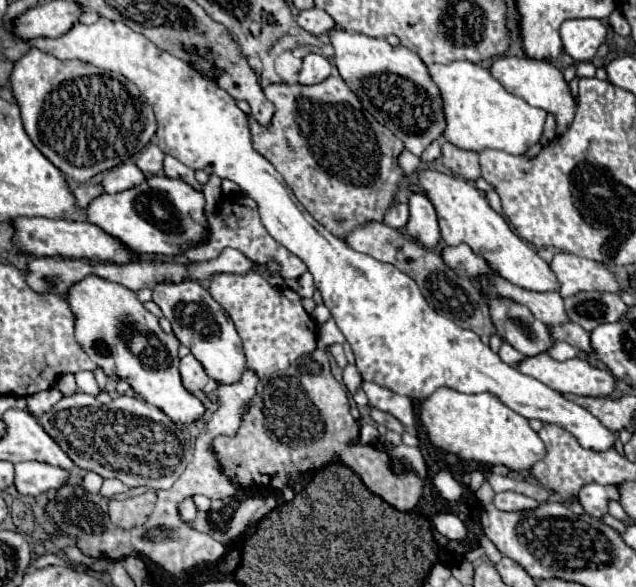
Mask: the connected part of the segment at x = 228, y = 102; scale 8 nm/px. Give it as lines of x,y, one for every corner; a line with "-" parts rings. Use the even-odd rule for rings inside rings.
100,17
92,25
76,23
62,37
56,37
56,39
40,37
40,39
28,41
28,43
30,43
30,47
38,47
38,49
44,49
46,53
54,53
54,57
58,57
58,59
80,59
80,61
92,63
100,69
114,71
114,73
128,77
140,89
140,93
144,93
144,97
148,99
148,103
154,109
154,115
158,121
158,131
156,131
154,143
166,155
180,159
184,165
188,165
192,169
202,169
208,175
218,175
220,179
230,179
230,181
238,183
240,189
244,193
248,193
258,203
260,217
262,217
266,231
280,245
284,245
288,251
292,251
296,257
300,257
306,263
308,271
312,273
314,285
324,297
324,305
330,309
332,319
336,321
336,325
340,327
340,331
344,333
346,341
350,343
350,347
356,355
356,367
364,381
372,381
376,385
392,389
394,393
400,393
400,395
406,395
406,397
412,397
418,401
424,401
438,387
452,387
460,393
492,393
504,405
508,405
510,409
514,409
516,413
520,413
526,419
540,419
544,423
556,423
556,425
564,427
586,449
604,451
614,445
612,431
608,431
596,417
592,417
592,413
588,413
586,409
582,409
576,403
566,401
558,391
536,381
534,377
528,377
528,375
520,373
518,369
506,365
498,357
498,353
494,353
488,345
484,345
480,341
480,337
474,331
462,329
454,321
438,315
428,305
428,301
424,299
424,295
420,293
420,289
412,281
412,277
398,271
394,265
376,261
374,257
354,251
350,245
346,245
344,241
334,237
330,231
326,231
296,199
296,195
286,185
282,175
258,151
254,151
252,141
250,141
250,129
246,123
246,113
236,107
234,99
224,89
220,89
212,79
202,77
192,65
180,61
178,57
174,57
162,49
156,49
156,45
152,41
148,41
142,33
132,31
122,21
110,21
104,17

